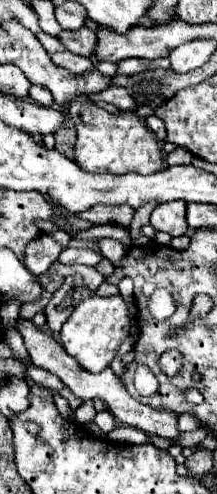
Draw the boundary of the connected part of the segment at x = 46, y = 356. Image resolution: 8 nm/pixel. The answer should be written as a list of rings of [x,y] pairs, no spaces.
[[[22,319],[16,329],[22,333],[24,337],[24,345],[28,349],[28,355],[30,355],[30,361],[40,367],[40,369],[46,369],[54,375],[58,375],[66,387],[70,387],[70,391],[80,397],[82,401],[90,401],[90,399],[102,399],[106,405],[108,405],[108,411],[116,417],[116,421],[124,423],[124,425],[130,425],[130,427],[136,427],[148,435],[160,435],[160,437],[168,437],[168,439],[176,439],[180,435],[180,431],[176,429],[176,413],[172,415],[172,411],[162,411],[162,409],[152,409],[148,405],[142,405],[138,403],[136,399],[132,399],[128,395],[128,391],[124,389],[124,385],[120,383],[120,379],[112,373],[110,367],[106,367],[104,371],[100,373],[90,373],[90,371],[84,371],[76,359],[72,359],[64,347],[52,339],[52,335],[40,331],[32,321],[26,321]]]

